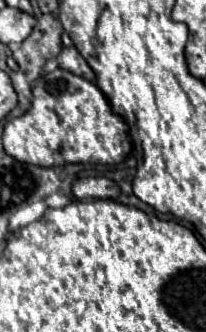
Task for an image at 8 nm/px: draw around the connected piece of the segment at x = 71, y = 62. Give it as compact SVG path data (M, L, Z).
M64 47L56 59L58 59L58 65L62 69L66 69L66 71L70 71L74 75L80 75L84 79L88 79L90 83L96 83L94 71L90 69L90 65L84 61L84 57L74 47Z

